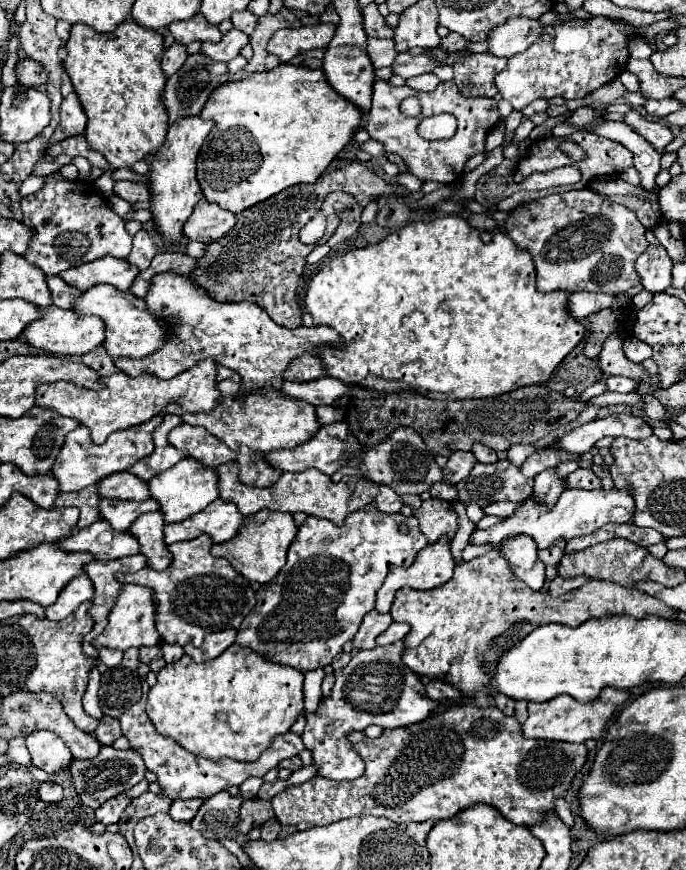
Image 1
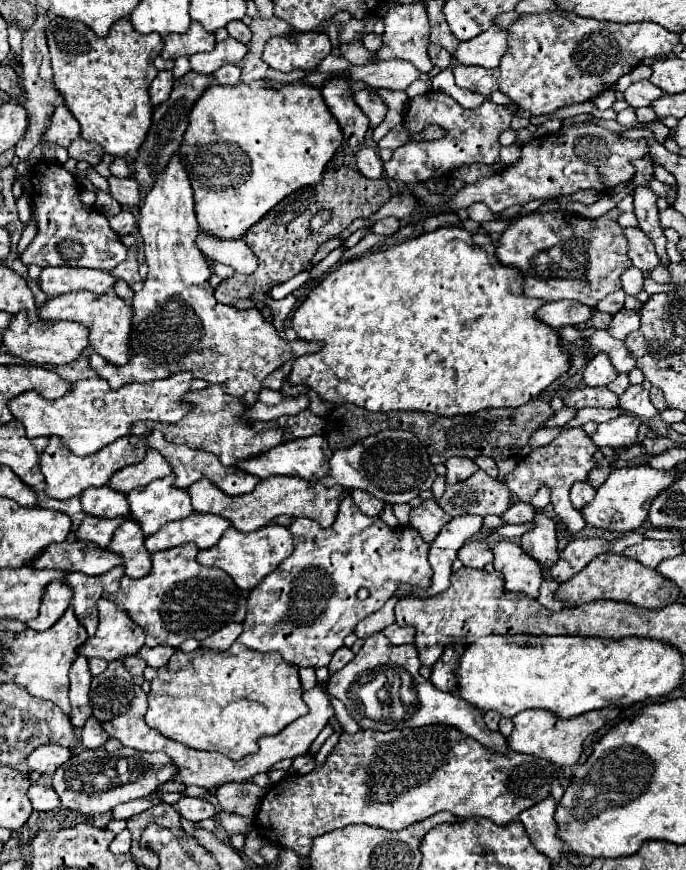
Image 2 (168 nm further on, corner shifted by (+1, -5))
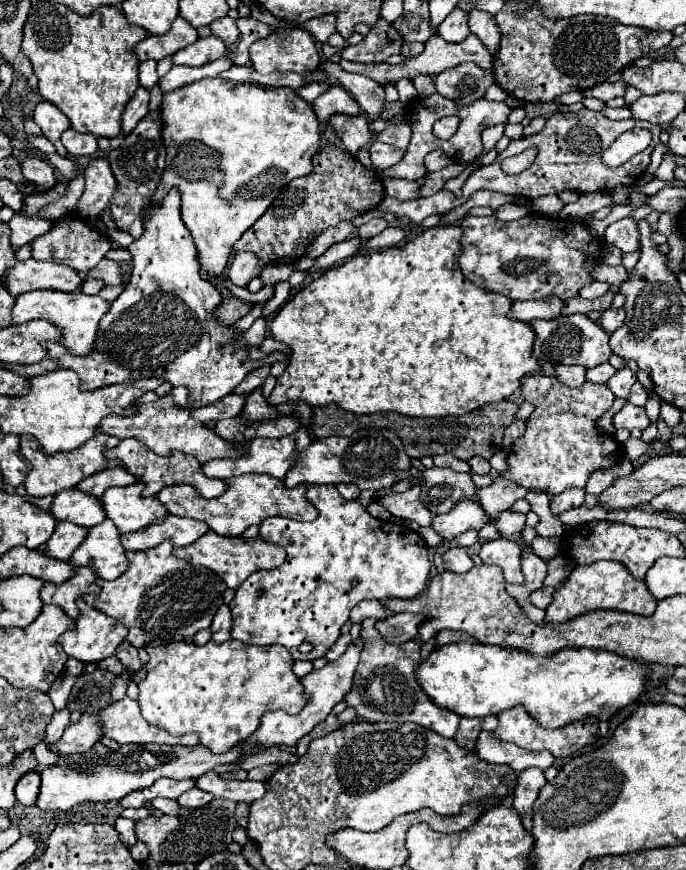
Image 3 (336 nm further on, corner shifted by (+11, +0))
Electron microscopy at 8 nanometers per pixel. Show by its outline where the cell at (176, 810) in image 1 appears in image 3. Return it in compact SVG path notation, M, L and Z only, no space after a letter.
M194 787L194 789L186 791L186 793L182 793L182 795L178 797L178 803L180 803L182 807L186 807L186 809L196 809L196 807L202 807L202 805L210 803L212 799L214 799L214 795L202 791L202 789L198 789L198 787Z

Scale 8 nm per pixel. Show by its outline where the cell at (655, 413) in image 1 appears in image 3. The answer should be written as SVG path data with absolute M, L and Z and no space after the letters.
M622 367L614 373L614 377L610 377L610 383L606 383L610 387L610 391L616 395L616 397L622 397L622 399L628 399L630 395L630 387L636 383L636 375L632 369L628 367Z

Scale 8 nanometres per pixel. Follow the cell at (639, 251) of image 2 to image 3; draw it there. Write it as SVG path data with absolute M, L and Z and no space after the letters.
M624 217L622 221L616 221L616 223L608 225L604 237L606 237L608 243L618 247L622 253L632 253L632 251L640 249L638 225L630 217Z

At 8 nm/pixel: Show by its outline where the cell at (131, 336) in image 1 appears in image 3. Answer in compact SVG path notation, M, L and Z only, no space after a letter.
M30 291L16 297L14 309L12 309L12 323L26 323L30 319L46 319L52 325L56 325L62 333L60 343L66 351L74 355L86 355L92 351L98 321L108 311L110 303L100 299L98 295L84 295L80 291L64 293L64 291Z

